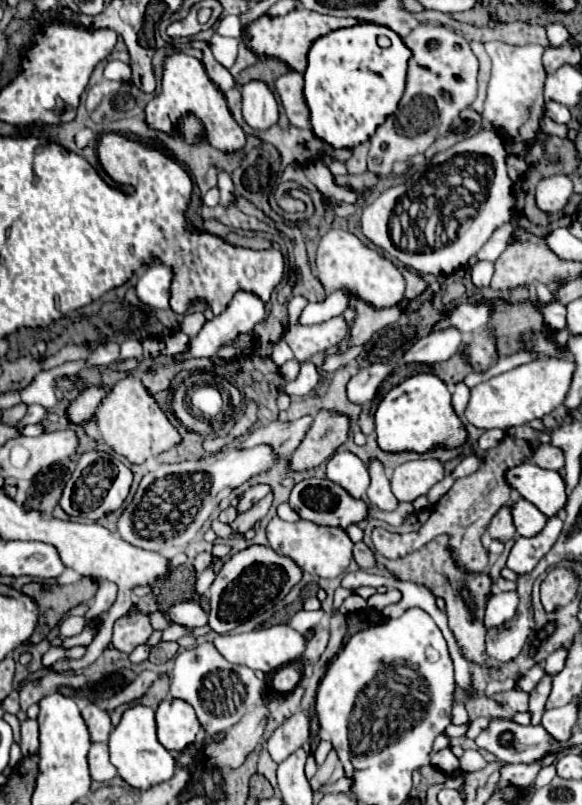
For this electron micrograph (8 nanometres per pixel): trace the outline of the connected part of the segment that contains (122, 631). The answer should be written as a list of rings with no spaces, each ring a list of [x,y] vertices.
[[[131,611],[125,617],[121,617],[119,621],[115,621],[111,643],[115,649],[119,649],[123,653],[131,653],[137,645],[147,643],[151,633],[153,633],[153,627],[149,623],[149,615]]]

